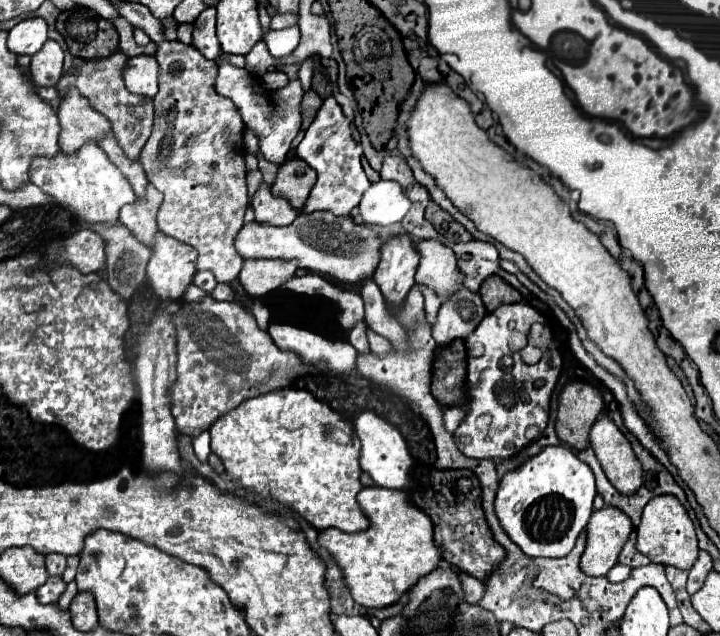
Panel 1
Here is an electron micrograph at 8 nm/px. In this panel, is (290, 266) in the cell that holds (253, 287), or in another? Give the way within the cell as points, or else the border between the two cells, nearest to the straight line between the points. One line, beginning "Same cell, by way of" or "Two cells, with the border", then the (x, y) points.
Same cell, by way of (266, 276)

